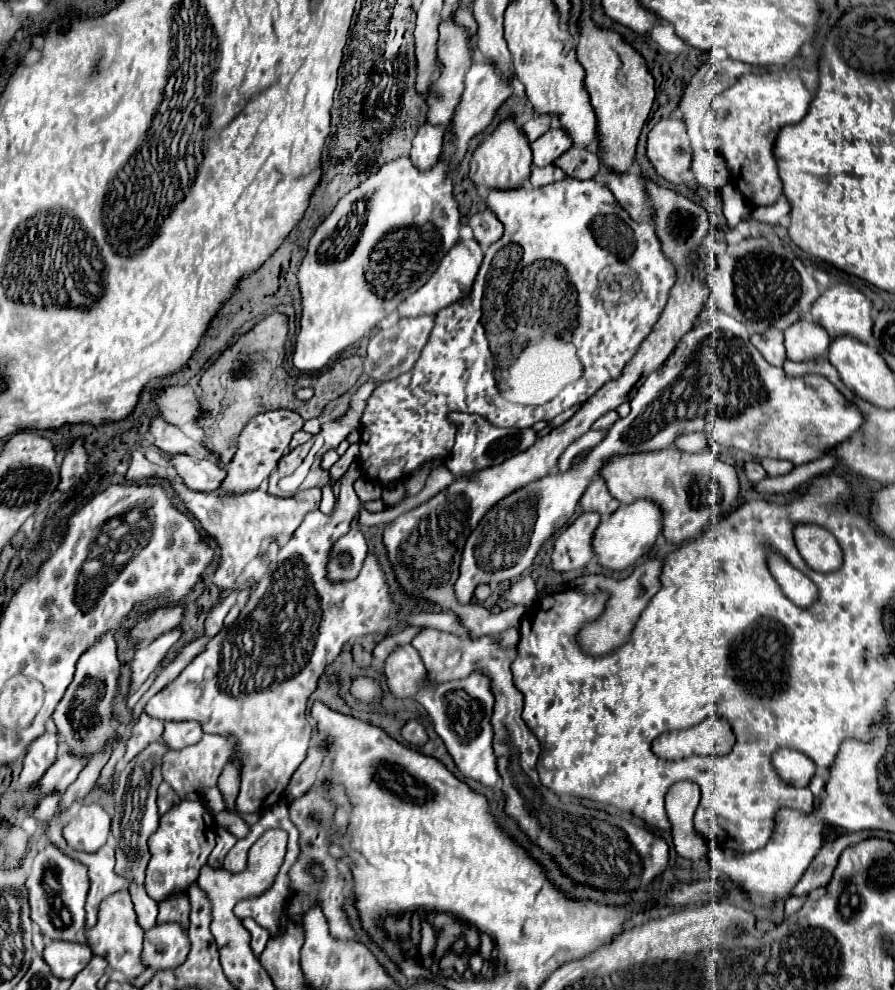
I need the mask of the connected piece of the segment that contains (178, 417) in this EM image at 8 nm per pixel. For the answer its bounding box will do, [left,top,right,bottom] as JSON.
[154,386,204,426]

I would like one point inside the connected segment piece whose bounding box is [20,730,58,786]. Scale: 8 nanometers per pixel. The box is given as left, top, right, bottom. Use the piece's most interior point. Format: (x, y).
(42, 751)

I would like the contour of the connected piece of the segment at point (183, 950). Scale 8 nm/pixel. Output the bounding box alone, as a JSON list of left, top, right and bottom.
[144,922,190,968]

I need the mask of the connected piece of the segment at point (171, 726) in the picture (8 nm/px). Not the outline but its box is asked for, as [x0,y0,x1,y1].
[162,720,202,748]

